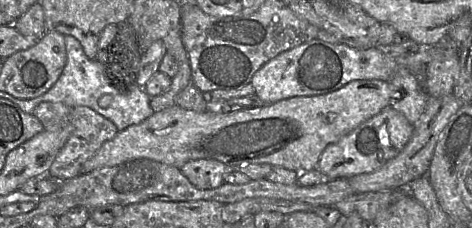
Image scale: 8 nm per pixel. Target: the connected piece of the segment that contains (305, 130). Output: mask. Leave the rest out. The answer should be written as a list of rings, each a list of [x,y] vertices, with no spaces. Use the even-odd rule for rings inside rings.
[[[354,80],[340,89],[324,95],[300,96],[284,99],[259,108],[230,113],[195,112],[176,104],[154,112],[143,122],[119,131],[106,141],[94,156],[82,166],[81,174],[90,173],[102,167],[119,165],[132,159],[146,158],[179,169],[188,161],[196,159],[218,160],[232,168],[249,164],[270,164],[296,172],[308,172],[317,168],[325,148],[338,142],[360,124],[390,106],[394,101],[394,90],[383,80]]]

